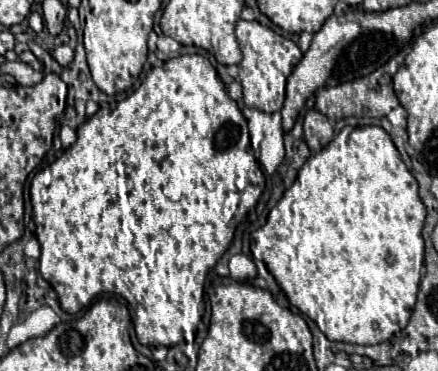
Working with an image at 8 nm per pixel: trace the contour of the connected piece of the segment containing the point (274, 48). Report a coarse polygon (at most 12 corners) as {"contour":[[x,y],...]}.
{"contour":[[240,20],[244,104],[278,112],[302,52],[260,22]]}

